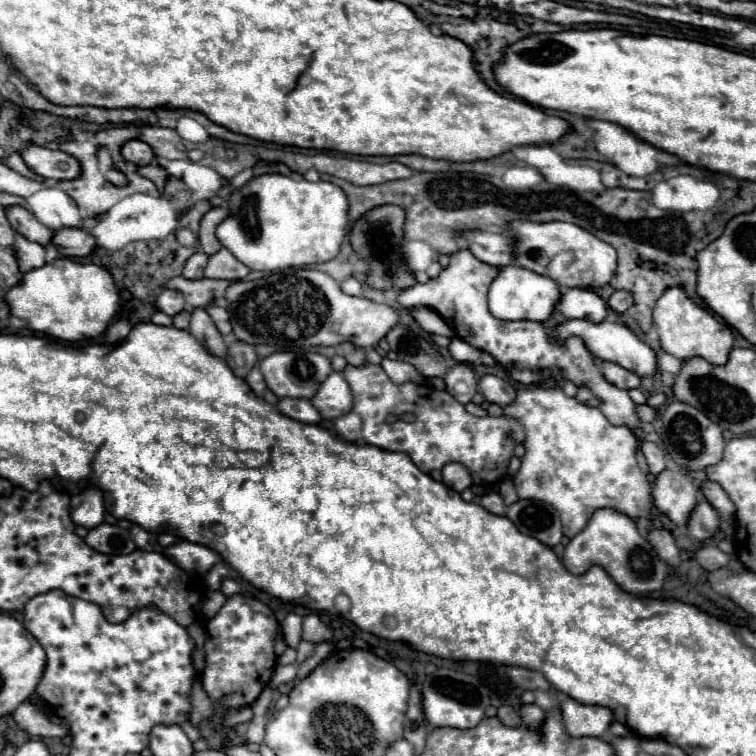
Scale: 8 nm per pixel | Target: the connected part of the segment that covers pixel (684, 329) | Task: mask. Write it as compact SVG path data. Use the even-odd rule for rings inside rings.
M670 287L656 301L654 325L658 329L662 349L666 353L674 355L682 363L692 357L702 357L712 365L724 365L734 347L732 328L728 327L720 317L716 317L712 311L706 311L706 309L698 307L694 301L690 301L686 297L684 289L680 289L680 287Z

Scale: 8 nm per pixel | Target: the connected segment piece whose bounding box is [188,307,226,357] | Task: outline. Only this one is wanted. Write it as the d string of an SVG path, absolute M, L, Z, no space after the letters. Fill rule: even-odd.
M196 307L192 309L192 317L190 317L190 329L188 329L200 343L204 343L204 347L208 347L208 351L212 351L212 355L216 357L224 357L226 355L226 343L224 337L220 335L220 331L216 329L216 325L212 323L210 315L206 313L206 309Z

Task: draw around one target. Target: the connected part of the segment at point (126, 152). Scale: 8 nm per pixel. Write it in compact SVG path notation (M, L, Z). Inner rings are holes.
M128 141L124 147L122 147L122 157L134 165L150 165L154 161L154 153L150 149L148 143L144 141Z

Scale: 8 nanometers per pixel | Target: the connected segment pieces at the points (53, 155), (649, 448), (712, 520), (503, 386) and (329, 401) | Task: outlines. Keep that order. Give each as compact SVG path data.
M32 145L22 153L22 159L34 173L38 173L44 179L70 181L70 179L80 177L82 173L78 159L58 149L46 149L46 147Z
M644 441L642 443L642 453L646 455L646 463L648 463L652 475L658 475L658 473L662 473L666 469L668 459L666 459L666 453L664 453L664 449L660 445Z
M702 501L696 505L686 529L692 539L712 539L720 531L720 515L708 501Z
M496 375L482 377L480 379L480 391L490 403L496 403L500 407L510 405L516 399L516 389L508 381L504 381Z
M330 373L310 403L320 411L322 419L336 419L348 413L348 407L352 407L352 393L348 391L348 383L344 383L342 373Z

